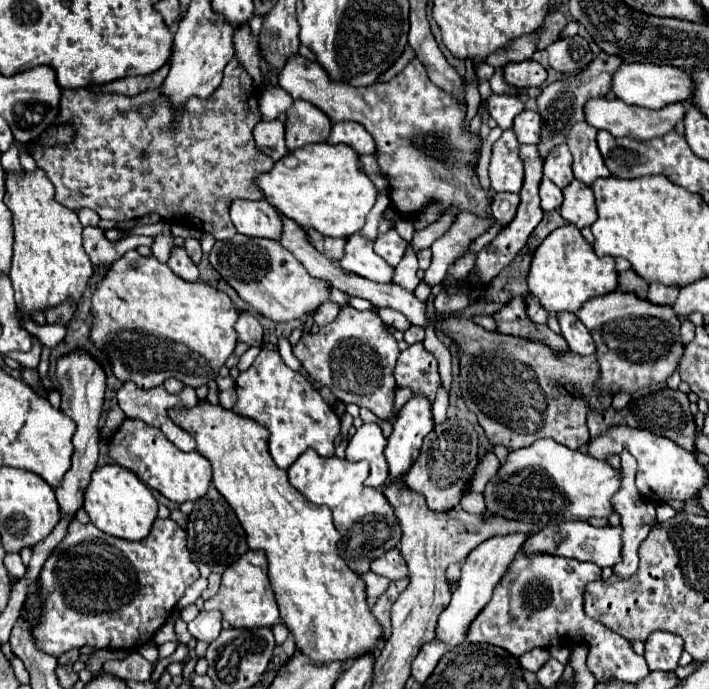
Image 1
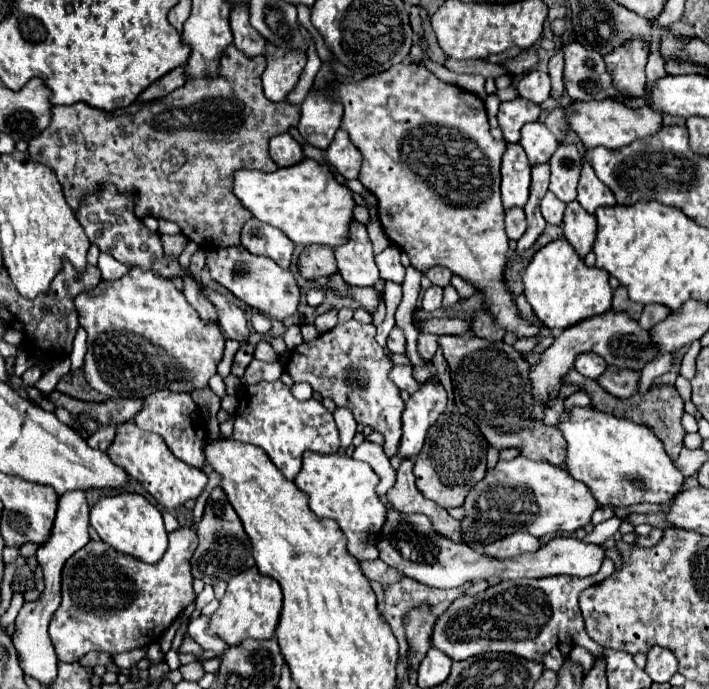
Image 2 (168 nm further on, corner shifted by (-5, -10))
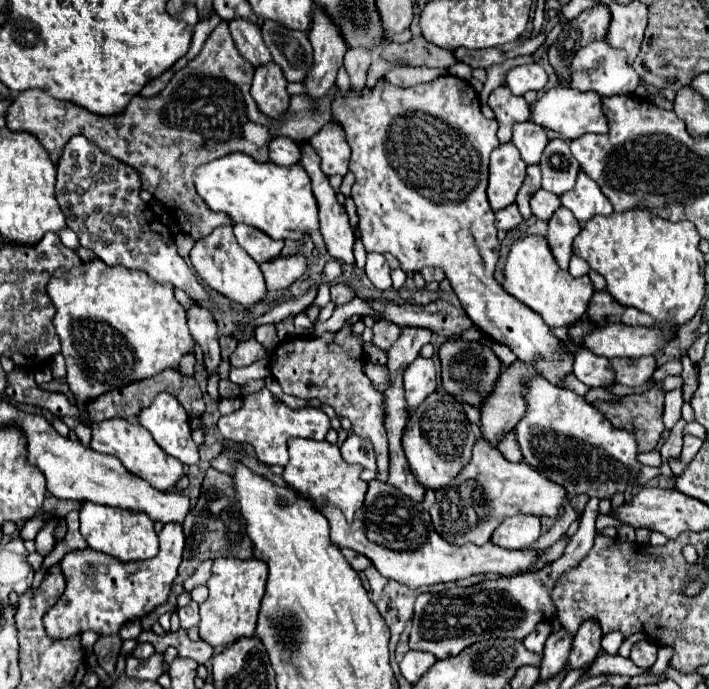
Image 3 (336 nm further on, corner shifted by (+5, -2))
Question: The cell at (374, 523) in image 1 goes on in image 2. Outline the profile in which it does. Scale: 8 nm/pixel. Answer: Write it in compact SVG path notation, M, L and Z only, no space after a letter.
M304 452L302 470L294 478L294 484L308 494L310 510L322 518L332 518L338 522L340 530L348 540L348 552L358 560L374 560L376 552L376 536L384 524L386 506L374 492L378 484L376 472L364 462L356 462L350 456L342 454L320 454L320 452Z

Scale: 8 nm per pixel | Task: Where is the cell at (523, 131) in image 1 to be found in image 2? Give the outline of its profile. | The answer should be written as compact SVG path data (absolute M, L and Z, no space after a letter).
M532 122L522 128L520 146L526 150L530 164L536 166L536 164L544 164L550 160L550 156L558 148L558 140L544 124Z

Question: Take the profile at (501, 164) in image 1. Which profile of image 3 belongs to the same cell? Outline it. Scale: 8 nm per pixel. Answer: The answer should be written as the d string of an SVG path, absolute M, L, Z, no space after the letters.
M510 142L496 146L490 156L490 180L488 180L488 200L492 210L500 210L512 204L516 200L516 192L520 190L524 178L526 178L526 164L520 158L520 152Z

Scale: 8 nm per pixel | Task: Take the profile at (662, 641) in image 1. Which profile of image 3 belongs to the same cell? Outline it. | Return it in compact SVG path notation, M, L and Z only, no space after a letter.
M640 640L632 646L632 662L640 668L650 668L654 662L656 662L656 656L658 656L658 646L654 642L648 642L648 640Z

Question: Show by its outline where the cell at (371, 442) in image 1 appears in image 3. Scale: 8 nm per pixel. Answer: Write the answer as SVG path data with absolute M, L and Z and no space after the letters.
M350 434L346 438L346 442L342 444L342 458L350 464L362 464L364 472L362 472L362 480L370 482L376 478L378 474L378 466L376 466L376 454L372 450L370 440L360 438L356 434Z

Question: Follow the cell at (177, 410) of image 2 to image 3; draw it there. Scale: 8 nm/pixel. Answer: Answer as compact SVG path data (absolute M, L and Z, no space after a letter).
M160 392L156 400L138 414L138 420L166 454L178 458L186 466L198 462L198 446L192 440L188 412L174 396Z

